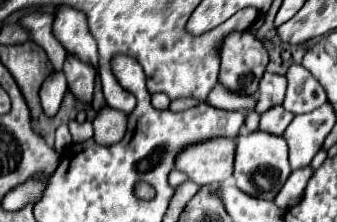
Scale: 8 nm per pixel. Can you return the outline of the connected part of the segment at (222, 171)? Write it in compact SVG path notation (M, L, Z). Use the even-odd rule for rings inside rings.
M215 138L197 146L185 148L175 162L175 168L185 172L199 186L223 184L233 174L235 140Z

